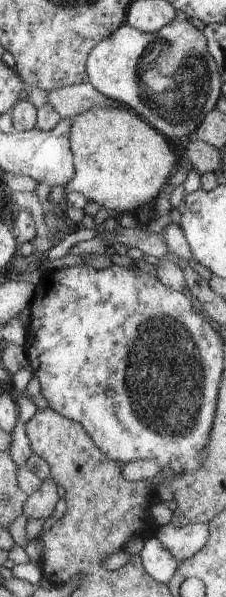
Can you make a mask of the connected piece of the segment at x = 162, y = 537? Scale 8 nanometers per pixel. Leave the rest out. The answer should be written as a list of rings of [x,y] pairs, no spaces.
[[[169,522],[167,525],[158,526],[154,534],[177,561],[185,561],[206,544],[210,531],[208,523],[189,523],[178,527]]]

